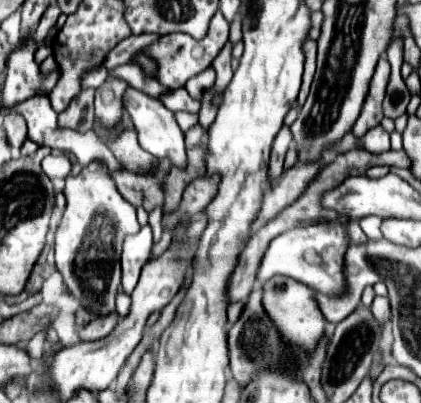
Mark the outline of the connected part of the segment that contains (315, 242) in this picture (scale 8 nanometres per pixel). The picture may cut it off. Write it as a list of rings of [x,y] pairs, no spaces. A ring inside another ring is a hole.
[[[328,210],[326,212],[328,224],[294,228],[294,230],[286,230],[284,234],[276,236],[270,242],[270,246],[262,258],[262,264],[258,270],[258,282],[264,284],[266,280],[270,280],[270,276],[282,274],[282,276],[290,276],[298,282],[304,282],[310,288],[314,288],[326,296],[342,296],[346,292],[344,254],[346,254],[346,248],[350,246],[342,220],[346,220],[346,216],[338,214],[336,210]]]

